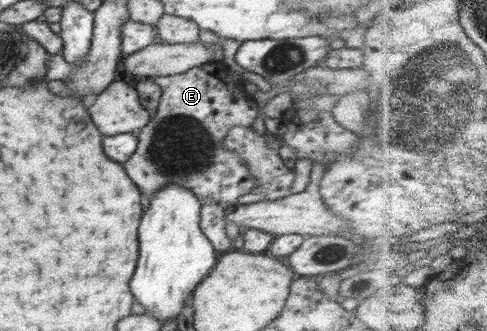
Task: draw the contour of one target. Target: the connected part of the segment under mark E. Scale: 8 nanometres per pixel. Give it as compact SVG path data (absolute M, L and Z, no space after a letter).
M219 61L195 66L182 74L146 77L146 80L155 82L161 88L159 105L148 125L136 133L140 146L137 146L131 157L122 164L134 184L150 198L159 188L166 185L180 185L191 190L201 202L199 225L204 236L210 240L216 250L225 251L233 243L225 231L226 210L232 208L237 198L251 192L255 181L246 168L244 158L240 157L241 154L226 150L223 147L223 140L226 133L234 126L252 127L259 110L256 101L251 96L236 89L228 74L229 67Z

